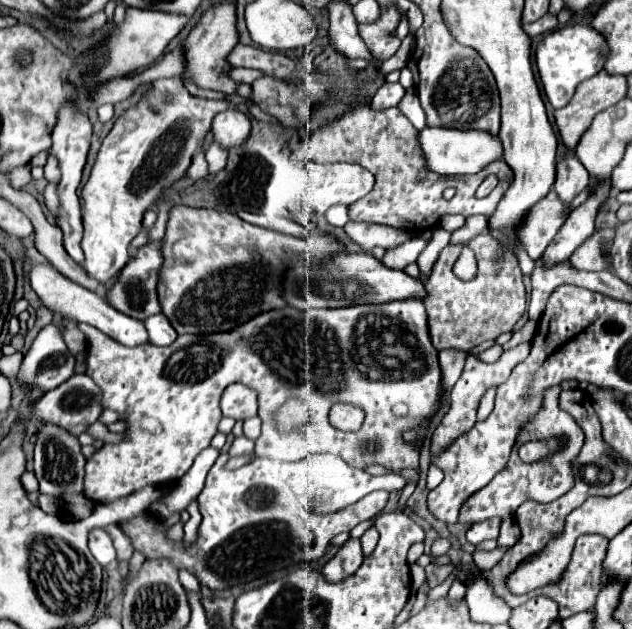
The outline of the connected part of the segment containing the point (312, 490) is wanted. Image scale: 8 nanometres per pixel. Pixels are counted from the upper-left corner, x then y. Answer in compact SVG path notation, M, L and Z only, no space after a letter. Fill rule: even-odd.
M261 434L255 442L254 452L255 460L239 470L223 468L227 462L225 454L221 454L209 470L199 494L199 512L203 520L197 530L197 540L189 550L175 552L175 542L167 538L163 520L151 510L121 524L121 530L131 538L133 548L147 560L173 560L179 570L189 570L211 590L227 590L231 586L247 584L267 572L323 558L331 538L381 514L389 500L389 492L403 490L407 484L407 480L397 474L371 476L359 468L351 468L331 452L313 452L301 460L261 456Z

